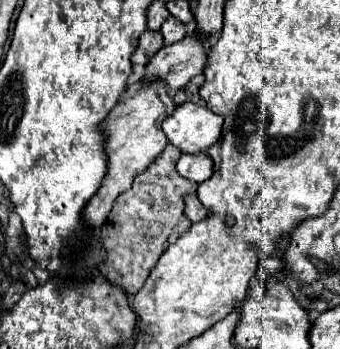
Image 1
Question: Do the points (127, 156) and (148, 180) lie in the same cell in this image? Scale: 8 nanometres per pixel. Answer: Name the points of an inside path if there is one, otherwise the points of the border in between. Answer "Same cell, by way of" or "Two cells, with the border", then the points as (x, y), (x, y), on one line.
Two cells, with the border (99, 229), (107, 220), (117, 197), (120, 197), (131, 188), (135, 177), (145, 171), (168, 144)

